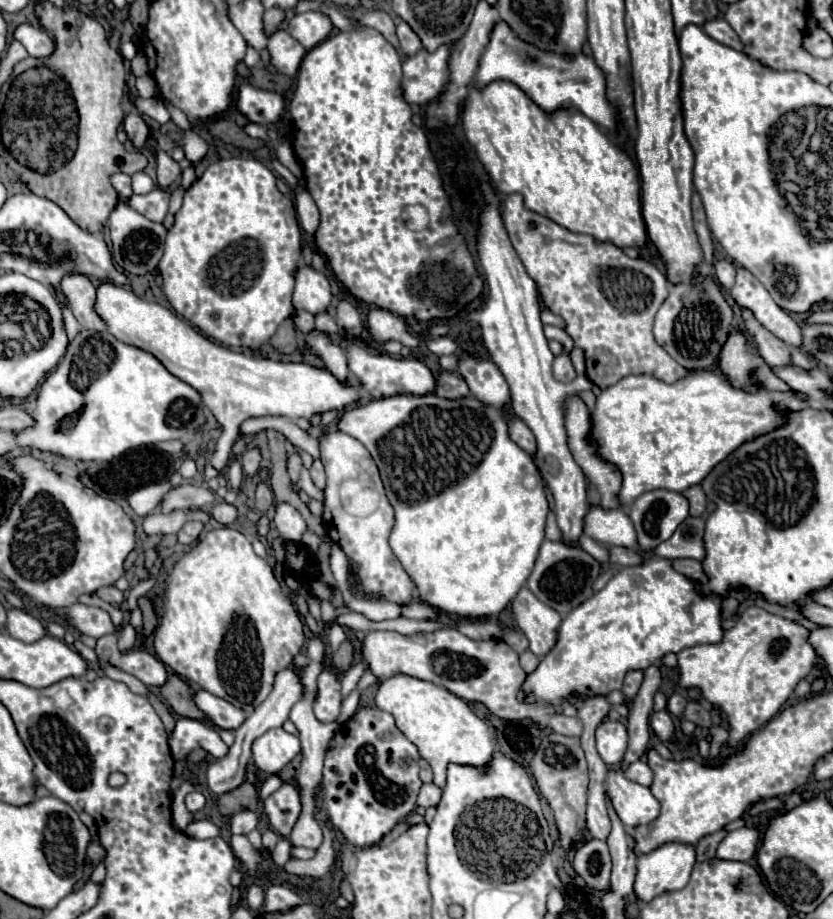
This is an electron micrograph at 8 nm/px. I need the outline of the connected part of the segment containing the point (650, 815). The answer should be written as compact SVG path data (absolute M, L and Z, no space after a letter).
M610 771L606 785L614 809L628 829L636 829L638 825L648 825L660 815L660 803L652 795L652 791L644 785L626 779L624 773Z

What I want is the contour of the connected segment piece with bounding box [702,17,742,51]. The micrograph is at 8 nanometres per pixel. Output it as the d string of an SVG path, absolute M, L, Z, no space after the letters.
M716 17L716 19L712 19L712 21L706 21L706 23L702 25L702 29L704 29L704 33L710 35L714 41L718 41L718 43L722 43L722 45L728 45L728 47L732 47L732 49L736 49L736 51L742 51L742 43L740 43L738 35L732 31L732 27L726 23L724 17Z

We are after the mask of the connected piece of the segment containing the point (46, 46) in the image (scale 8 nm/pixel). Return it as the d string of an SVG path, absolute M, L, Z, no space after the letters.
M20 25L14 37L26 47L28 55L34 59L48 59L54 53L54 41L42 29L36 29L32 25Z

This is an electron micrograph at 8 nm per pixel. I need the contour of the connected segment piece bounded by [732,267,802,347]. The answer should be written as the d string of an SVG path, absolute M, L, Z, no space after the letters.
M738 269L738 283L732 287L732 297L740 307L748 307L754 311L754 317L776 337L780 337L790 347L798 347L802 341L800 325L784 313L782 307L770 297L766 287L746 269Z

